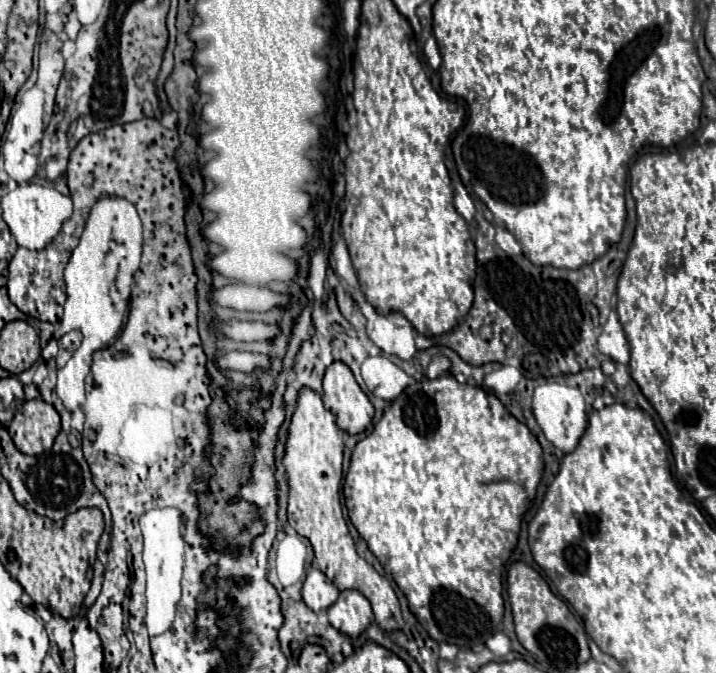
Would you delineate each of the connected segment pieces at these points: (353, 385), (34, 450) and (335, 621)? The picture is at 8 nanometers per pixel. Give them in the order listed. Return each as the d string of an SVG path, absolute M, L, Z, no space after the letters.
M335 361L328 367L322 385L323 405L337 417L339 429L357 435L371 425L375 409L345 363Z
M43 399L25 401L9 425L9 435L15 447L25 455L41 455L49 451L59 431L59 413Z
M343 591L327 615L329 623L351 639L357 639L373 619L371 605L359 591Z

